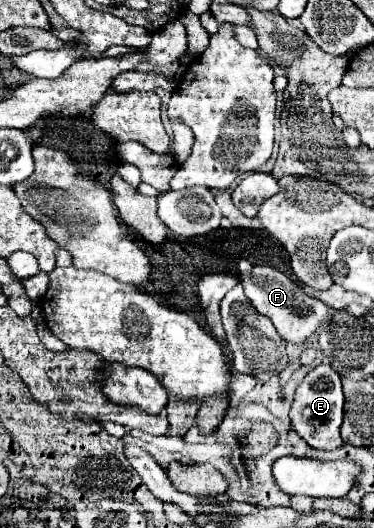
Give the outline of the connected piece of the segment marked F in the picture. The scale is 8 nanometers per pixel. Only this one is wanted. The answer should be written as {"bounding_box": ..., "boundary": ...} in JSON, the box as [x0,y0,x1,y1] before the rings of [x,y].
{"bounding_box":[240,264,336,346],"boundary":[[[252,264],[250,272],[240,274],[240,284],[244,288],[246,298],[250,300],[250,304],[254,306],[254,310],[266,318],[272,320],[272,324],[276,326],[278,334],[296,346],[302,346],[308,336],[326,320],[330,320],[330,316],[336,312],[334,308],[328,308],[324,302],[320,302],[318,298],[312,298],[308,294],[304,294],[302,286],[298,286],[296,282],[292,282],[286,274],[282,274],[278,268],[268,266],[268,264]]]}

